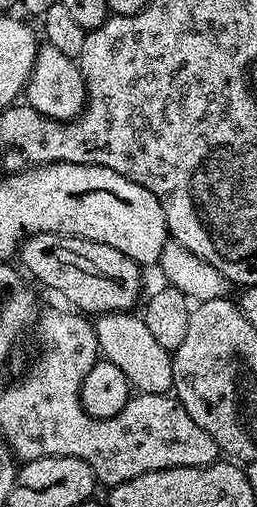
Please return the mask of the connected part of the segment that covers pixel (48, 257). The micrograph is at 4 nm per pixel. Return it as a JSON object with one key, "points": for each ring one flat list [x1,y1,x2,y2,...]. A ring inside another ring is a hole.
{"points":[[52,233,28,235,22,241,20,259,21,255,25,274,31,280,39,279,44,286,59,291,71,308,94,317,110,311,130,311,142,291,143,268,132,257,120,253,120,249,100,241]]}

